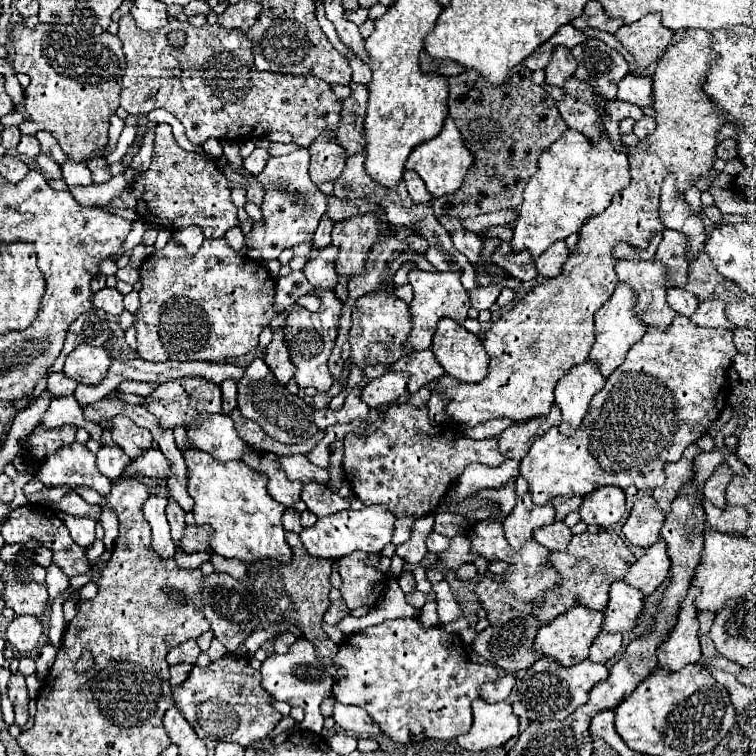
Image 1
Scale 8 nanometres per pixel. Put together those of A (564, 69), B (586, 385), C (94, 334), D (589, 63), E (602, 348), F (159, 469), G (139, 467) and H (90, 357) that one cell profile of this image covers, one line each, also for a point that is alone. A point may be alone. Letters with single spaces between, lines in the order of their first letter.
A
B
C
D
E
F G
H

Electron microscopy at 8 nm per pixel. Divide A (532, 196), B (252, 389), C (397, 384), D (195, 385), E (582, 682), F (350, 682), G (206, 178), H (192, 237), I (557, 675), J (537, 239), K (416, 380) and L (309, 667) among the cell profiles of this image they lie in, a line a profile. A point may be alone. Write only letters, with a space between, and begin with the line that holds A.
A J
B
C
D
E I
F
G
H
K
L

